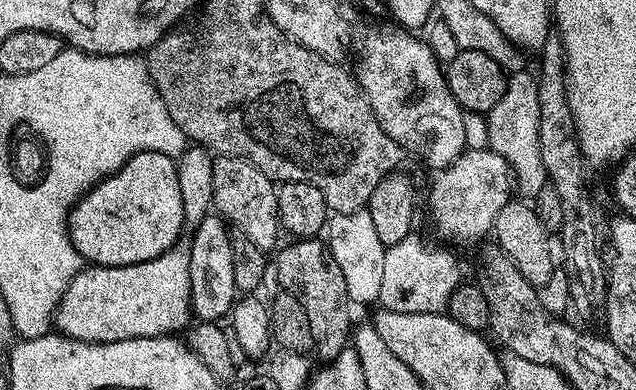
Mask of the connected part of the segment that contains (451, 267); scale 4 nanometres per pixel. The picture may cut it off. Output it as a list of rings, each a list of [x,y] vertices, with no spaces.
[[[412,233],[404,241],[396,241],[396,245],[386,248],[377,302],[396,313],[445,312],[459,282],[457,261],[446,251],[430,249],[418,233]]]

